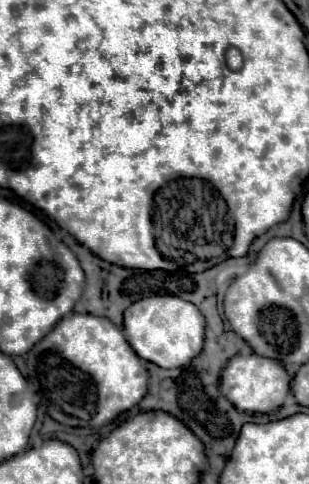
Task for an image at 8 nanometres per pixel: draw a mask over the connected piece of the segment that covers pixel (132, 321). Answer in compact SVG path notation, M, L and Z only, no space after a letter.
M153 295L131 303L123 313L123 331L135 353L165 369L185 367L203 347L205 317L201 311L175 295Z

